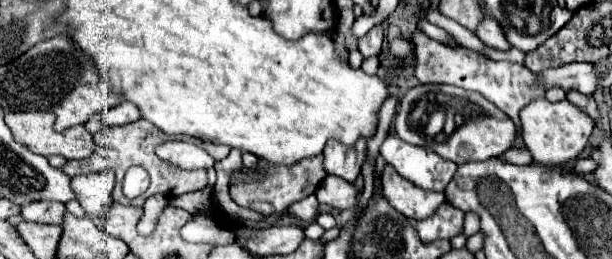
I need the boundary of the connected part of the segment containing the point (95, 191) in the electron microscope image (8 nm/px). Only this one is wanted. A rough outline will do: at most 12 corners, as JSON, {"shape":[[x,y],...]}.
{"shape":[[115,172],[71,178],[71,190],[89,216],[105,218]]}

